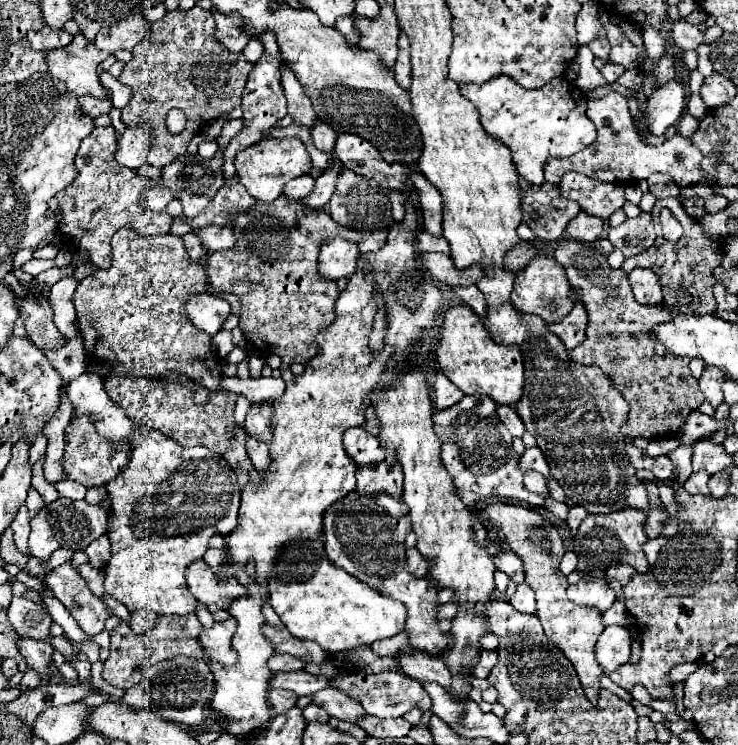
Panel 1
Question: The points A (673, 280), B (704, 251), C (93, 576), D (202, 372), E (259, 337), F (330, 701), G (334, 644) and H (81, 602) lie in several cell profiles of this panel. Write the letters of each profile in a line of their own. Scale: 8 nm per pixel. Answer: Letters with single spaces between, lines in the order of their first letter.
A B
C
D
E
F
G
H

